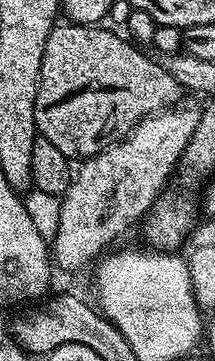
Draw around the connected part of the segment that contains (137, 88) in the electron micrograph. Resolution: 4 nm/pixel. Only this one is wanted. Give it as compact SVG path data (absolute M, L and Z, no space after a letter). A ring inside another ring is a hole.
M59 23L52 29L49 39L45 39L35 100L35 128L38 136L49 139L68 159L95 157L103 149L128 137L143 118L171 108L185 93L177 79L173 79L154 56L146 57L138 44L103 28Z

